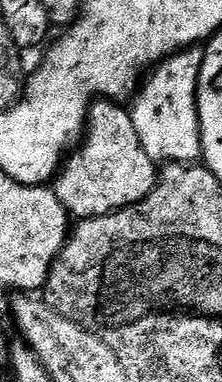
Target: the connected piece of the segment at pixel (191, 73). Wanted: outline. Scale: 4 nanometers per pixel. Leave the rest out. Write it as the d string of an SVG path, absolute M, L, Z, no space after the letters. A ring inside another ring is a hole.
M199 46L184 48L182 52L170 56L146 77L134 97L135 105L130 105L133 126L137 126L137 138L141 138L145 154L157 162L191 164L203 155L197 114L197 82L202 61L203 48Z

